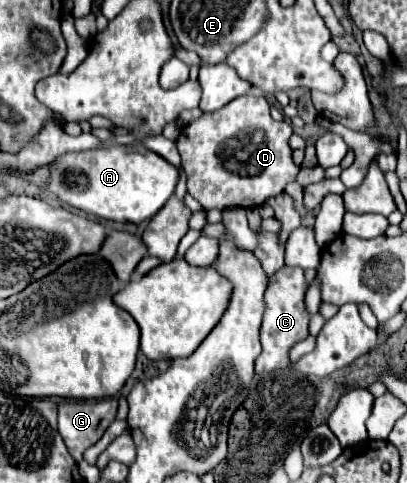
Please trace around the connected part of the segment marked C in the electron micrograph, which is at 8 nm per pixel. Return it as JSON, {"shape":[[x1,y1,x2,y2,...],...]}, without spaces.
{"shape":[[283,267,271,275,269,287,265,291,265,315,261,325,261,345,263,353,255,361,255,371,273,371,277,367,287,367,289,351,297,341,303,341,309,335,309,313,305,309,305,291,307,281,301,267]]}

